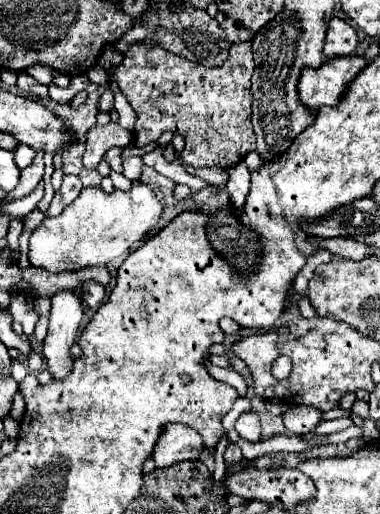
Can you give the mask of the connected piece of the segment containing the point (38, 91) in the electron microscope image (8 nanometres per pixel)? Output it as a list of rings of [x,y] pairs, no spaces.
[[[20,73],[20,75],[18,75],[16,87],[18,87],[24,95],[28,95],[28,97],[36,97],[36,99],[48,97],[48,87],[46,87],[46,85],[40,85],[40,83],[38,83],[34,77],[30,77],[28,73]]]

